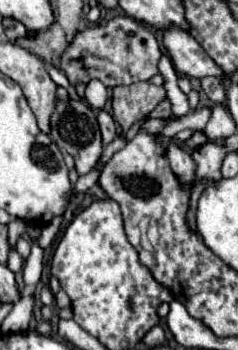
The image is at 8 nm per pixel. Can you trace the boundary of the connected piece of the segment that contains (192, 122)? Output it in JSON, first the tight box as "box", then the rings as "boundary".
{"box":[163,106,211,138],"boundary":[[[207,106],[197,108],[197,110],[189,112],[187,116],[181,116],[181,118],[177,118],[177,120],[173,120],[173,122],[163,130],[163,134],[165,134],[167,138],[171,138],[171,136],[175,136],[177,132],[187,130],[187,128],[191,128],[191,130],[205,130],[209,118],[211,118],[211,108],[207,108]]]}

